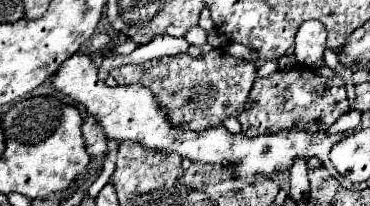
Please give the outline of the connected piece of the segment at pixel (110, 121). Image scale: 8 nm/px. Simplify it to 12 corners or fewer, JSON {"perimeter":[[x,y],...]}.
{"perimeter":[[88,54],[54,88],[108,138],[230,168],[240,180],[329,153],[342,132],[282,130],[248,138],[174,126],[152,90],[108,88]]}

